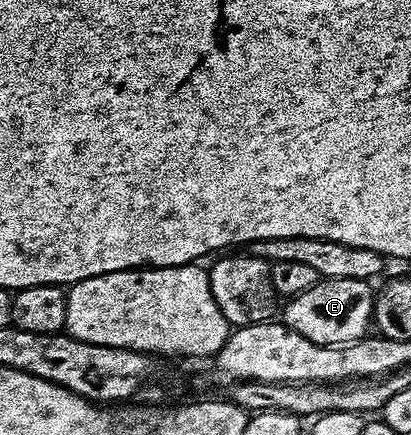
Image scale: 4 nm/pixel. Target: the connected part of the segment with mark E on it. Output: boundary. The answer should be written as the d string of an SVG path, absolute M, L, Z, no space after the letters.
M324 278L313 284L313 288L287 298L287 307L281 310L281 321L293 332L305 336L305 340L313 340L322 346L358 342L368 337L373 326L373 290L367 286L370 285L364 280Z

